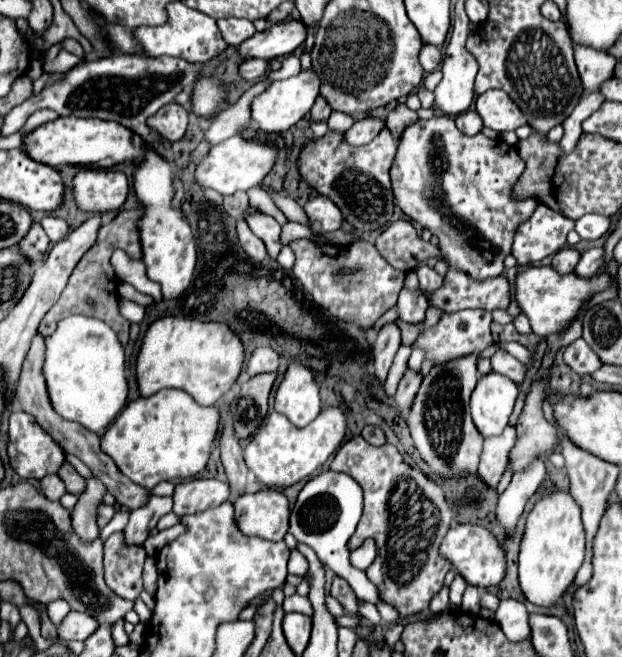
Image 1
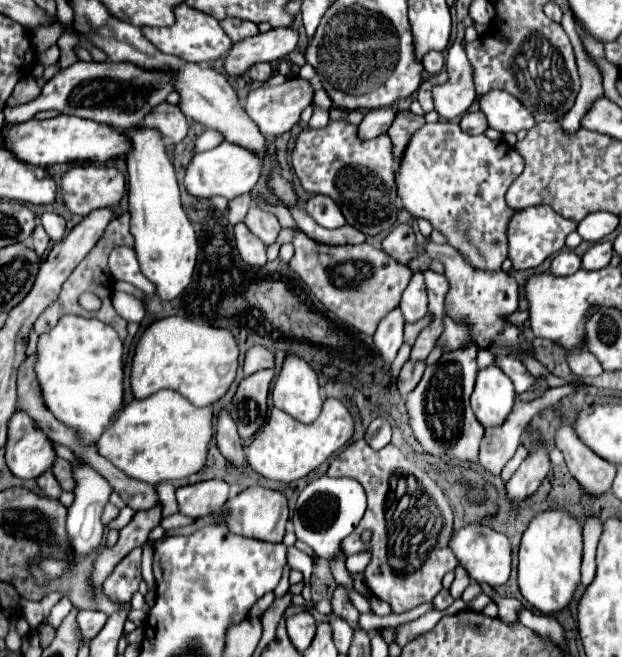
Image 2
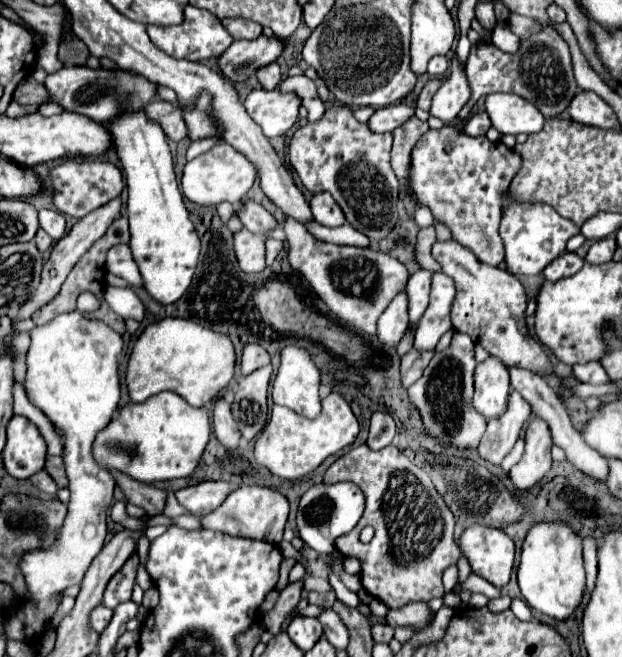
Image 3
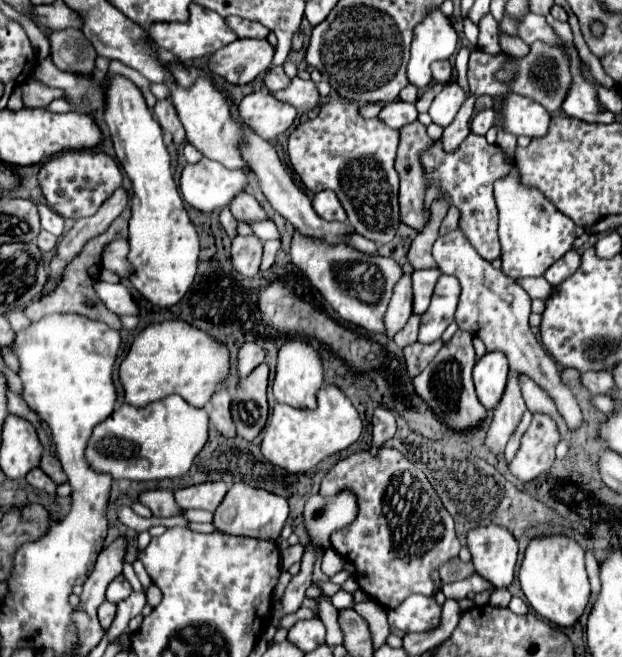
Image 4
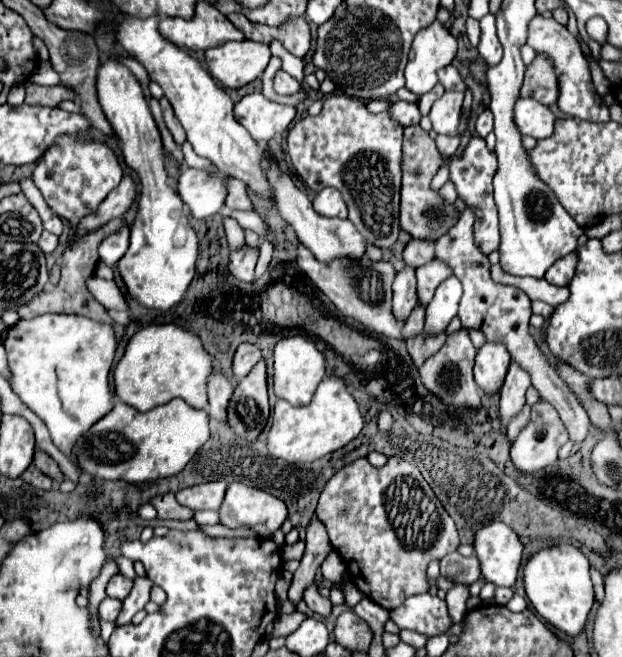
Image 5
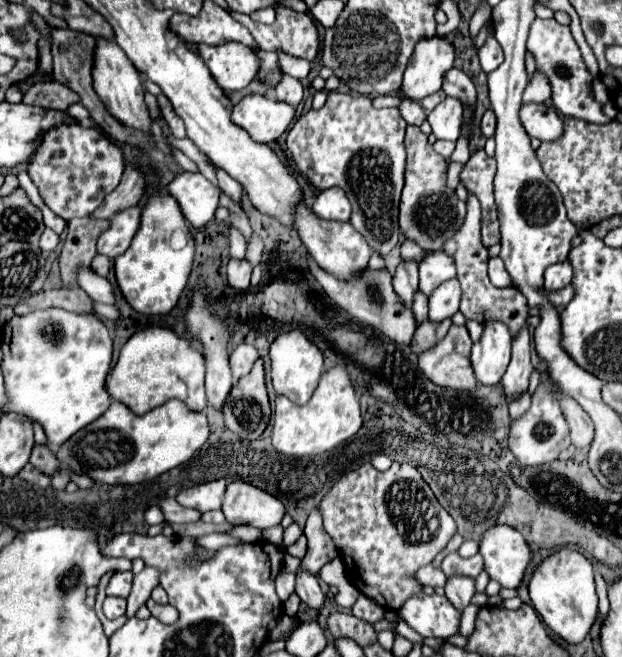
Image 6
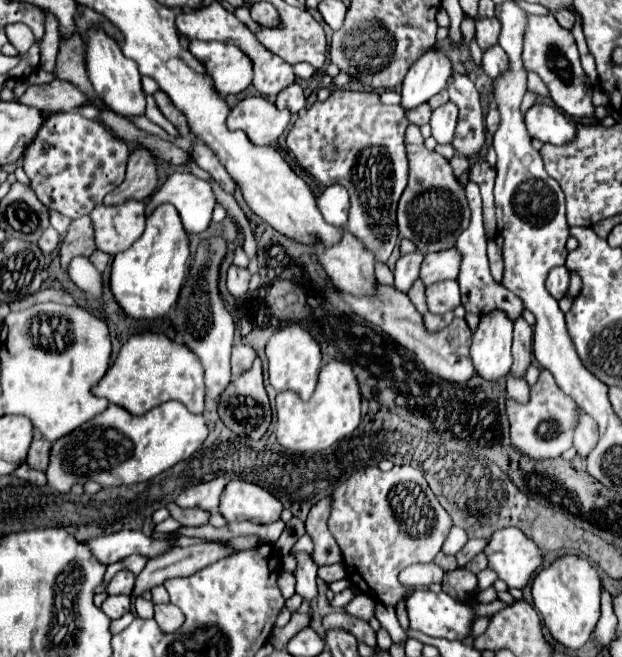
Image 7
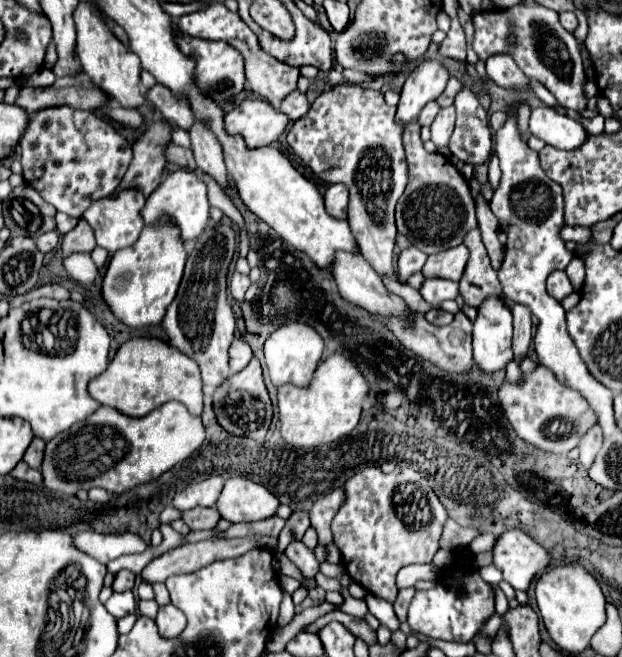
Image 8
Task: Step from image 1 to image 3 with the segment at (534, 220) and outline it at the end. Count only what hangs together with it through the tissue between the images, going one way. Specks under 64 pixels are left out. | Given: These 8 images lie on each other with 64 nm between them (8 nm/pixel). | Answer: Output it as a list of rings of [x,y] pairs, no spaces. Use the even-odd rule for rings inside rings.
[[[508,190],[502,196],[504,212],[500,222],[500,236],[506,248],[506,272],[517,275],[540,274],[552,260],[556,260],[564,250],[566,242],[580,234],[580,228],[572,224],[572,220],[562,218],[552,206],[544,202],[518,202],[510,200]]]

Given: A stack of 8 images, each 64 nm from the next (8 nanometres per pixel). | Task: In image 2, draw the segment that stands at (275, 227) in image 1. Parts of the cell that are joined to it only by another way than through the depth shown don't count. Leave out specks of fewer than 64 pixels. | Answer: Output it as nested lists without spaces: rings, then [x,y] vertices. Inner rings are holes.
[[[250,208],[246,218],[244,218],[244,224],[248,226],[248,230],[252,234],[256,234],[266,246],[272,244],[280,232],[280,224],[278,224],[278,218],[270,212],[264,212],[260,208]]]

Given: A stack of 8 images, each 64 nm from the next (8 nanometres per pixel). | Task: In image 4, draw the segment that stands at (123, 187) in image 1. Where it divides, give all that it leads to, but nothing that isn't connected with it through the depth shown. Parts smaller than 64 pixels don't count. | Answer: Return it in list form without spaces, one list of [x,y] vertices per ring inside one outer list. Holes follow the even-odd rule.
[[[64,150],[50,158],[38,172],[40,190],[48,206],[62,218],[78,220],[82,216],[92,216],[100,204],[122,186],[122,174],[112,156],[94,150]]]

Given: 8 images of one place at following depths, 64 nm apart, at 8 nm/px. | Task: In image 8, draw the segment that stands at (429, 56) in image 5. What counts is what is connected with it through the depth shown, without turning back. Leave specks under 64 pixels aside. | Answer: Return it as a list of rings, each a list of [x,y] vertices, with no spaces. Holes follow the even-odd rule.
[[[424,60],[404,82],[404,88],[400,92],[396,122],[400,126],[416,122],[420,108],[424,108],[424,104],[436,100],[444,92],[448,78],[450,74],[440,62]]]

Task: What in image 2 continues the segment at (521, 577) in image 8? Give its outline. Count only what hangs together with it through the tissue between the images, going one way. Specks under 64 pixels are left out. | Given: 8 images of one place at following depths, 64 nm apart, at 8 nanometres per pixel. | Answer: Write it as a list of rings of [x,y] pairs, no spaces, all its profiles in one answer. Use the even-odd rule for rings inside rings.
[[[470,524],[452,534],[450,548],[456,554],[458,562],[468,570],[472,580],[486,582],[490,586],[502,586],[508,582],[510,568],[512,568],[512,544],[504,534],[484,524]]]

